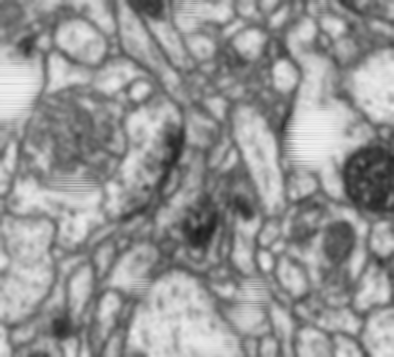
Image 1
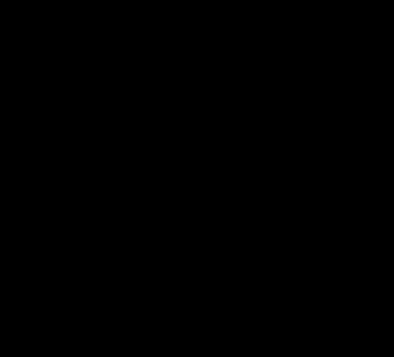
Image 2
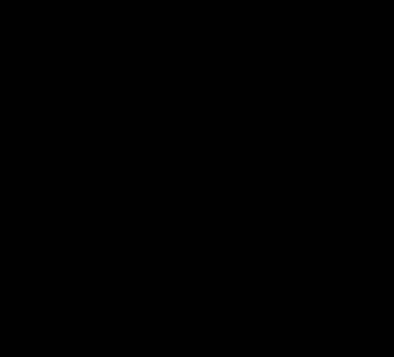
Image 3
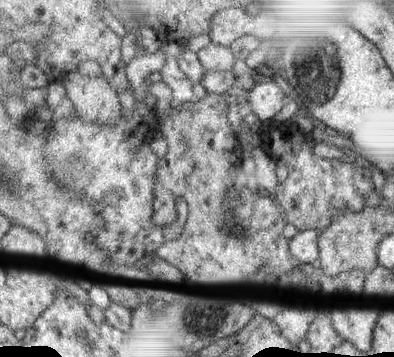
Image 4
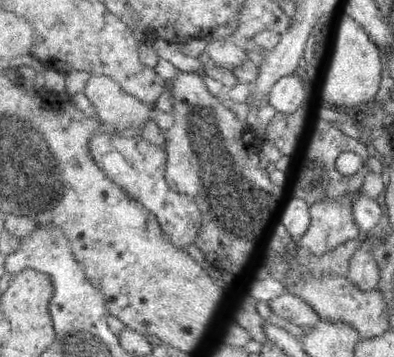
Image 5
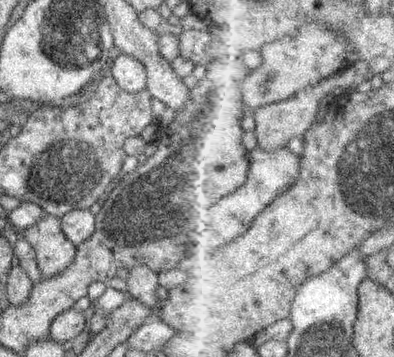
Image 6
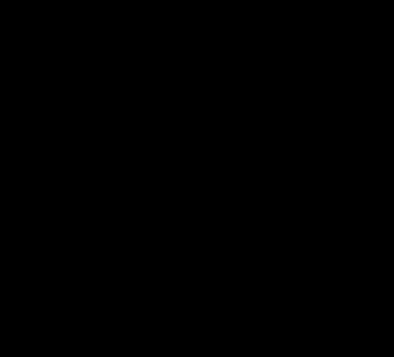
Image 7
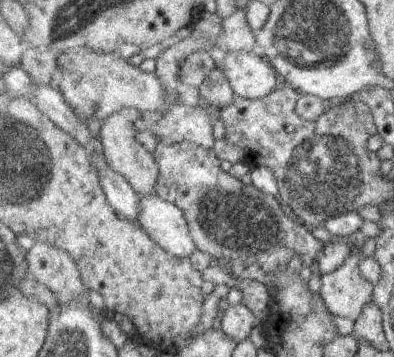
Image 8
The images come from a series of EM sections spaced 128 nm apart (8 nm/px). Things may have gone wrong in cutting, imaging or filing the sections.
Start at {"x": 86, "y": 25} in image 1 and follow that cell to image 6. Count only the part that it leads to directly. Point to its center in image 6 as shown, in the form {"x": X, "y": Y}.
{"x": 275, "y": 124}

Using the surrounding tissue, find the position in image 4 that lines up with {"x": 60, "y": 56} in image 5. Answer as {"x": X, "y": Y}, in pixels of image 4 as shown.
{"x": 48, "y": 60}

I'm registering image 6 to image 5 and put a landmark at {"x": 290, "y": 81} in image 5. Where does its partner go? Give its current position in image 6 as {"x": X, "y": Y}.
{"x": 125, "y": 63}

